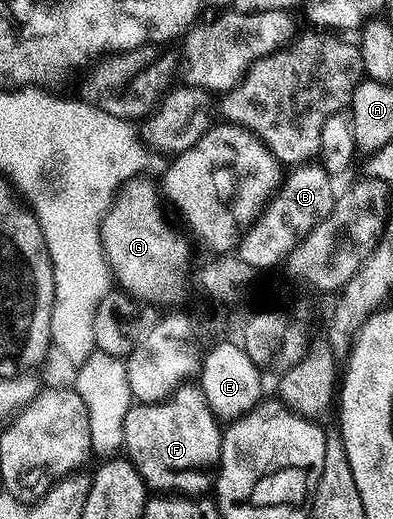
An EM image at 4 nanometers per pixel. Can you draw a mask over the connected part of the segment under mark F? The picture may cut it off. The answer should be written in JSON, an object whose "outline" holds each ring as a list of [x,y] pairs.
{"outline":[[[185,383],[164,401],[132,404],[126,411],[123,452],[149,490],[199,498],[216,484],[221,436],[221,422],[210,411],[199,384]]]}

